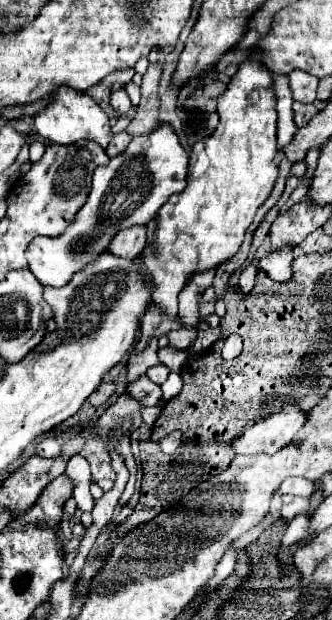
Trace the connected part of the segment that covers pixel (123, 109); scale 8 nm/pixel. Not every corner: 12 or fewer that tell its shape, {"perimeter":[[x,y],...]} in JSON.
{"perimeter":[[125,89],[111,93],[111,107],[119,115],[131,109]]}

